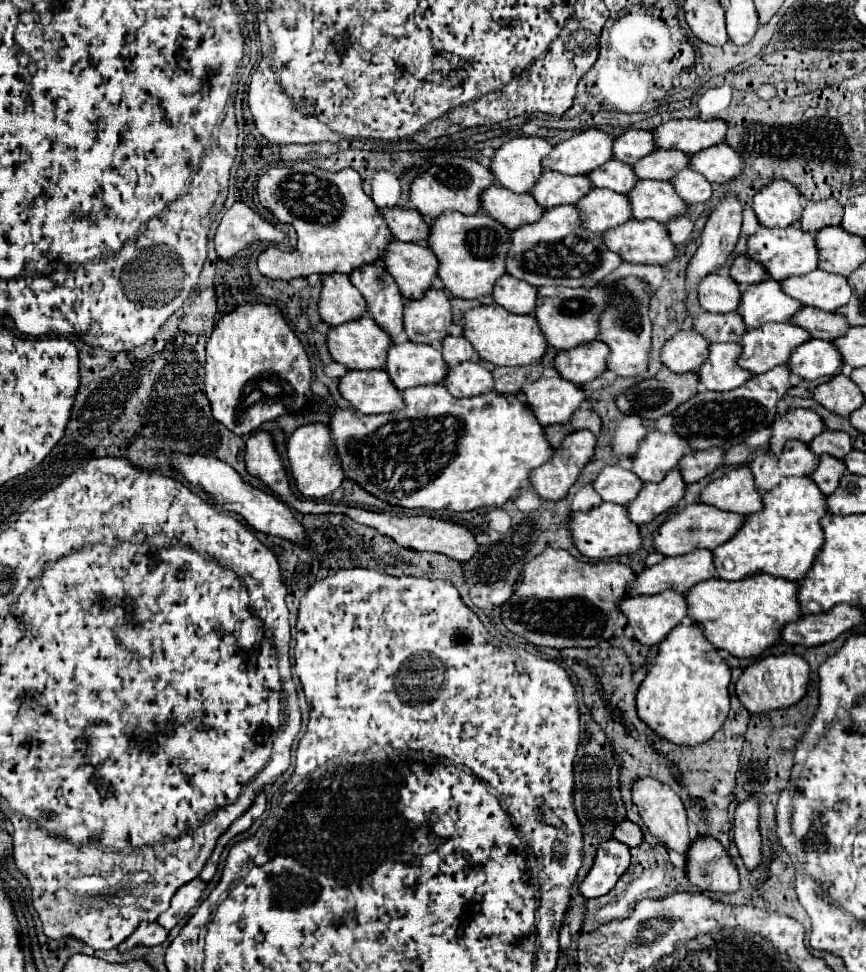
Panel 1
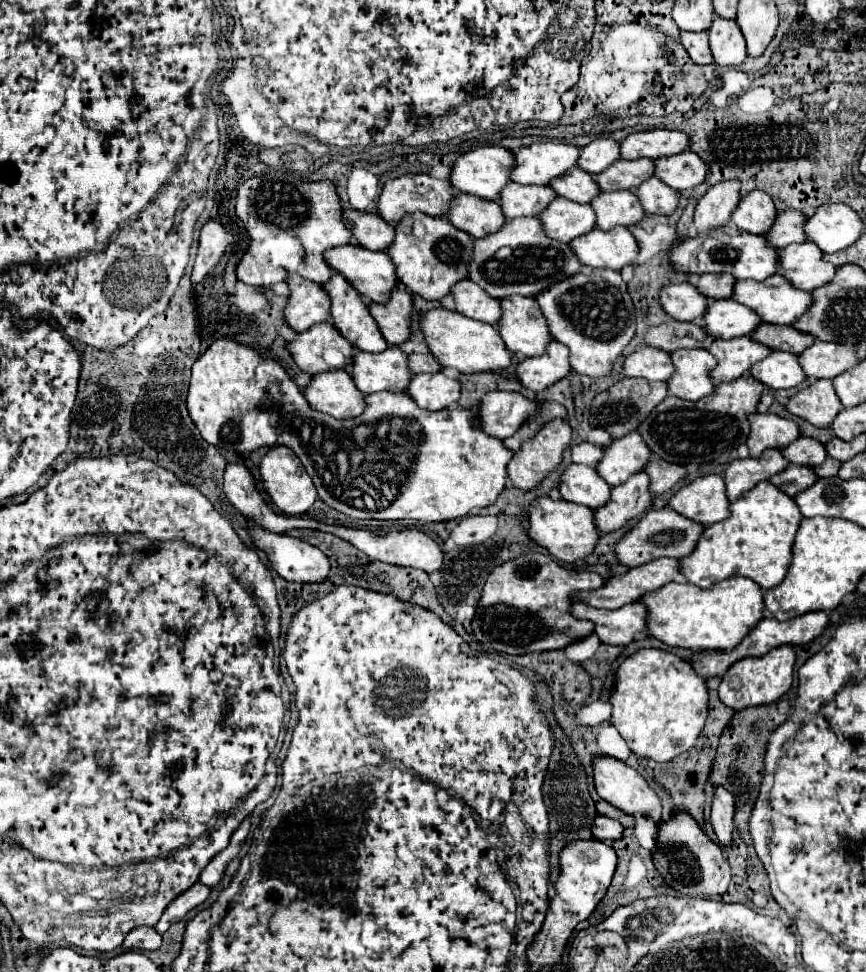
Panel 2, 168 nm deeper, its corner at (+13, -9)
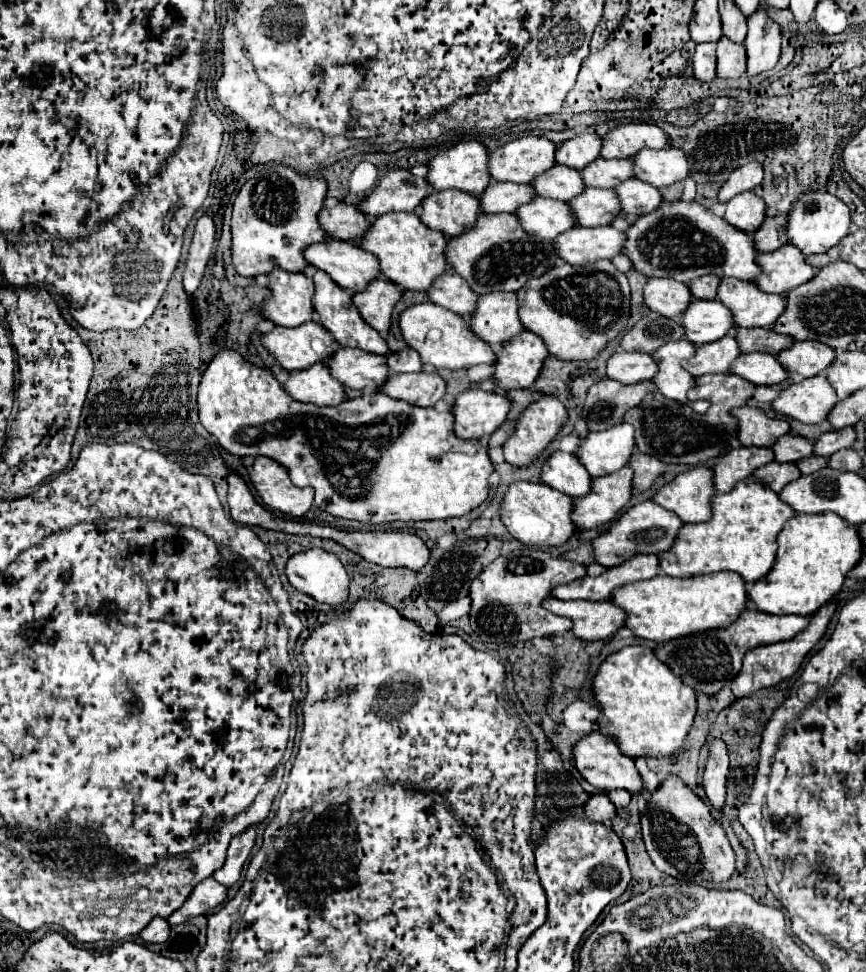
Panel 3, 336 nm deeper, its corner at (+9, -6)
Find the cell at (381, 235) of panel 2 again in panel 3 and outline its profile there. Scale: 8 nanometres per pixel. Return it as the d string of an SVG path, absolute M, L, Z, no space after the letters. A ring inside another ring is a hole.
M340 202L336 208L322 208L318 222L326 234L346 242L358 242L372 228L372 222L366 214L362 214L362 210L344 202Z

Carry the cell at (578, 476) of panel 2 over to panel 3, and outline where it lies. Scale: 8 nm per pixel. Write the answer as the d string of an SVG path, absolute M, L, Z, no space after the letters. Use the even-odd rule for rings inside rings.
M554 452L548 462L542 468L542 482L546 482L550 488L556 488L572 498L582 498L582 494L590 494L590 474L574 458L574 454L566 452Z

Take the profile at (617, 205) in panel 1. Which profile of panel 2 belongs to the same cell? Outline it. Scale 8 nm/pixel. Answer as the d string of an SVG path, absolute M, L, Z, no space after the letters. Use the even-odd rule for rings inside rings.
M556 197L546 209L538 213L544 233L560 243L570 243L580 233L594 229L594 211L590 205L578 205Z

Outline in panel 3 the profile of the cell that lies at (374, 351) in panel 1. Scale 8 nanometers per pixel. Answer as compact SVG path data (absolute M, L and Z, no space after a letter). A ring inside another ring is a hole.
M306 322L296 328L276 326L272 332L262 336L262 342L282 364L282 368L286 368L288 372L298 372L322 360L322 356L318 356L310 346L314 338L320 338L332 352L338 346L334 342L334 336L326 332L326 328L318 322Z

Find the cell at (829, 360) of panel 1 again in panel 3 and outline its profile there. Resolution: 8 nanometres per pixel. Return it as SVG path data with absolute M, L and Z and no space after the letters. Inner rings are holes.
M752 352L752 354L742 354L736 358L736 362L730 366L732 374L738 374L746 378L748 382L760 386L774 386L790 378L790 372L778 362L776 356L762 354L762 352Z

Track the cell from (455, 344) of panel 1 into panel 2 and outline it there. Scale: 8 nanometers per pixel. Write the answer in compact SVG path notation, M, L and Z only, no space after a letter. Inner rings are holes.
M412 353L408 355L408 369L414 375L414 373L438 373L442 367L438 365L438 361L434 361L434 357L430 357L430 353L424 355Z

